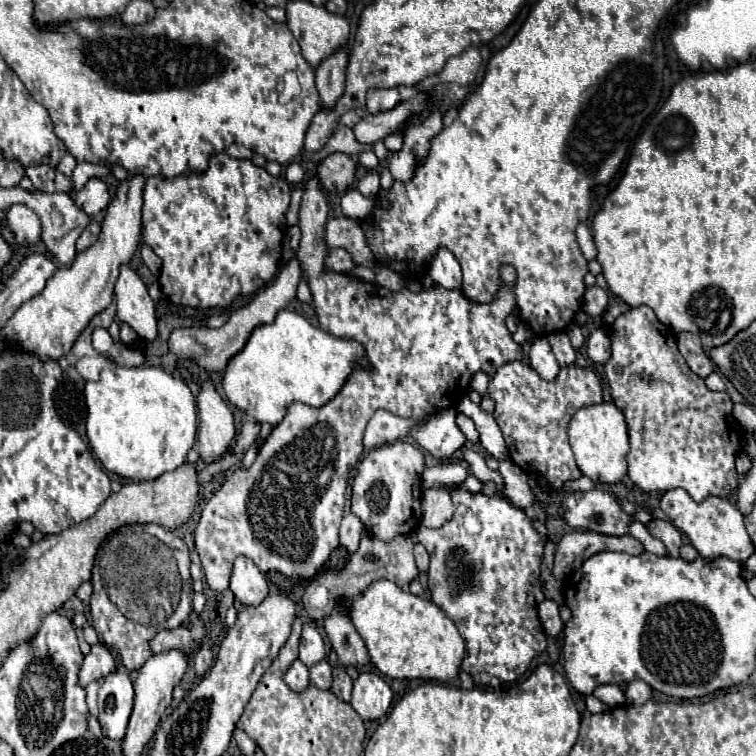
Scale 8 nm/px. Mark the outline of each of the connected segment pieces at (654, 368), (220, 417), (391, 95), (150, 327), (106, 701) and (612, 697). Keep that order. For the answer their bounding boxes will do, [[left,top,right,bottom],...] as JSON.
[[604,305,744,501],[196,379,236,465],[366,87,400,115],[116,265,158,341],[98,671,134,739],[593,685,625,708]]

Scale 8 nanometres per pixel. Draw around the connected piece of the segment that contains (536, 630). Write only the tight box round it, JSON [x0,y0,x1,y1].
[412,483,546,691]

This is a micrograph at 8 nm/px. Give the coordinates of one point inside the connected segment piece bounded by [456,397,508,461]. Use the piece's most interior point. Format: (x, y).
(491, 438)

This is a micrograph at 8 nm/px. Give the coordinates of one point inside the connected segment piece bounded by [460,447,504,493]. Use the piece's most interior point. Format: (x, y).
(477, 464)

